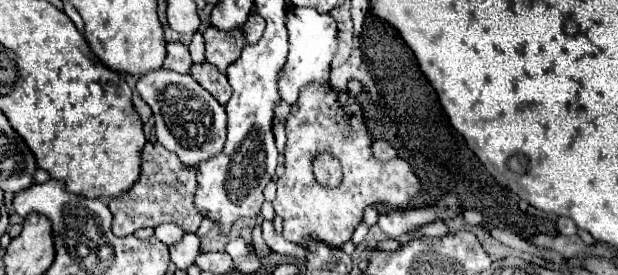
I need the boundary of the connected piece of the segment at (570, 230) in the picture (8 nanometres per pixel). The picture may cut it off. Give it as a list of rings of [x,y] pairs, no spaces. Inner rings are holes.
[[[560,216],[560,218],[558,218],[557,230],[560,235],[574,236],[577,234],[578,228],[570,218]]]

